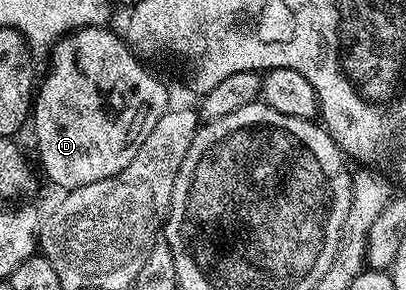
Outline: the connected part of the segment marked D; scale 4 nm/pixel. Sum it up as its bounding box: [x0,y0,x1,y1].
[31,26,170,190]

